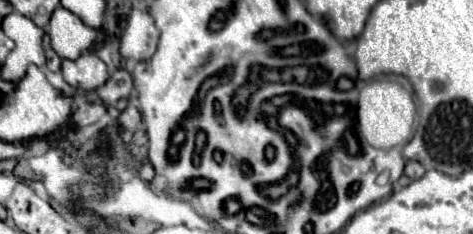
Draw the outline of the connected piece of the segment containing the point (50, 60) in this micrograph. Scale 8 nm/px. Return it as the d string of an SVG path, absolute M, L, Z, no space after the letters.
M47 34L43 36L43 48L45 48L45 54L47 54L47 68L53 70L53 72L59 72L59 68L61 68L61 58L53 52Z

